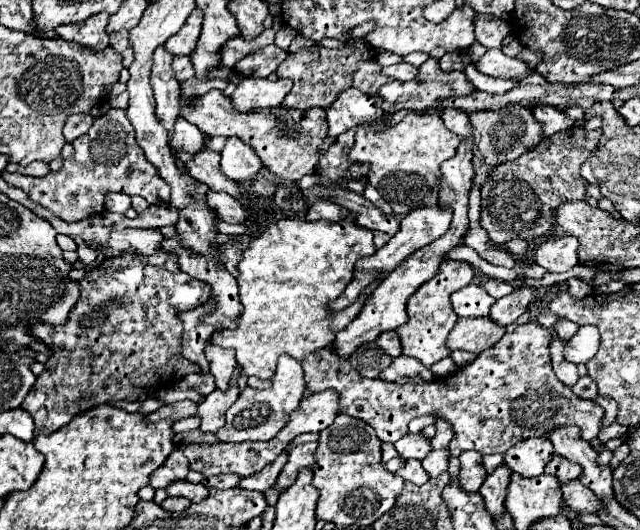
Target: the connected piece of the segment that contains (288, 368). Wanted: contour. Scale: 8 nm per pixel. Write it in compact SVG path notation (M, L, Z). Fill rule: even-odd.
M289 355L279 357L277 371L273 375L273 385L269 389L257 391L251 387L245 387L239 395L239 399L233 403L233 407L227 411L227 423L215 433L219 441L223 443L243 443L243 441L269 441L273 439L289 421L291 411L299 407L299 401L305 391L303 381L303 369L297 359L291 359Z

